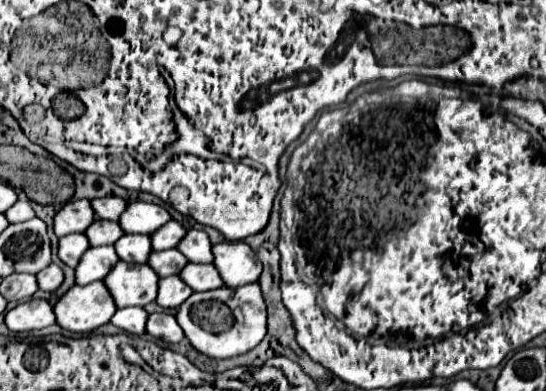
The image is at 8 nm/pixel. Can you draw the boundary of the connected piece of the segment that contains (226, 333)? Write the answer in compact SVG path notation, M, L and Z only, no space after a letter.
M257 283L243 285L237 289L219 287L205 293L193 293L177 313L177 323L185 331L185 337L191 345L213 359L227 359L243 355L257 347L267 333L267 313L261 289Z

